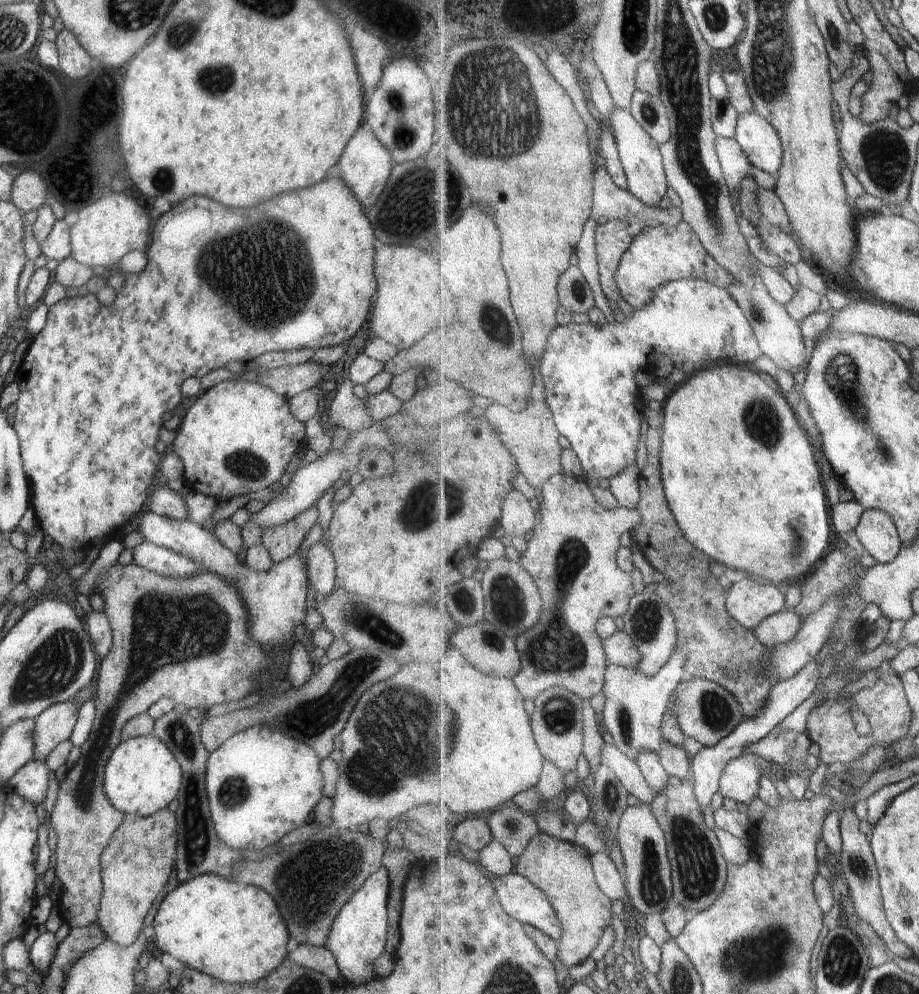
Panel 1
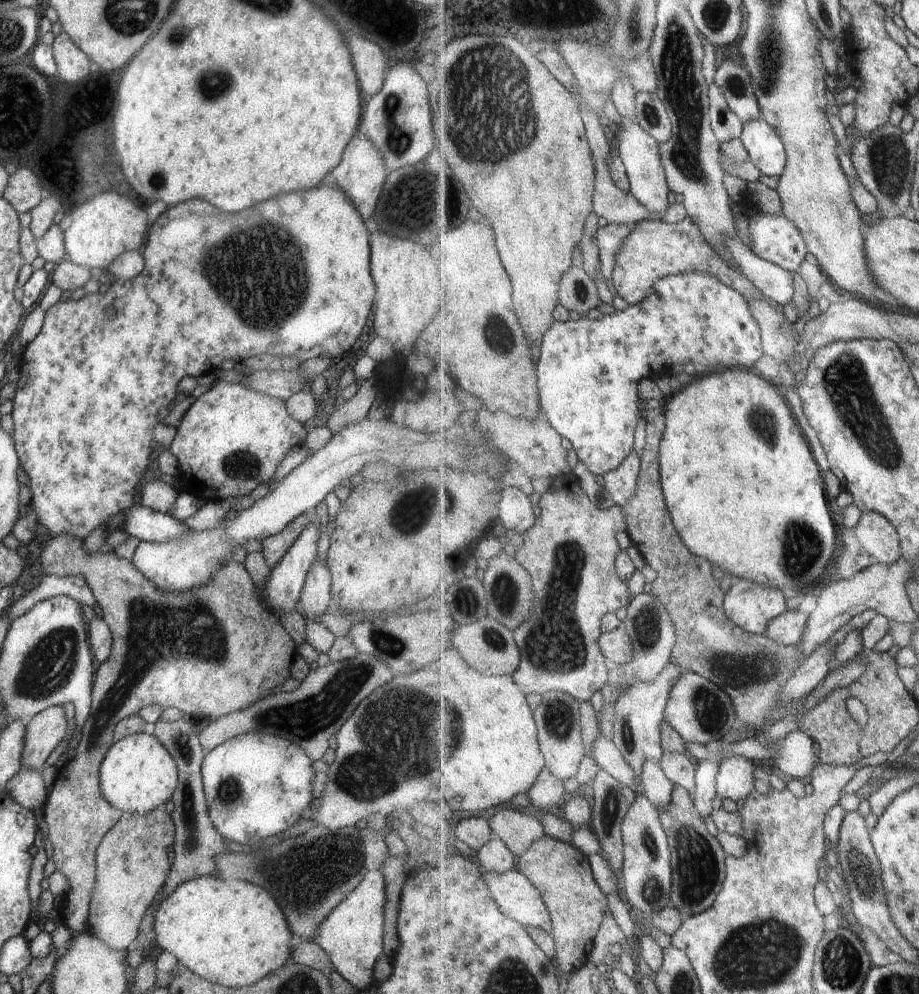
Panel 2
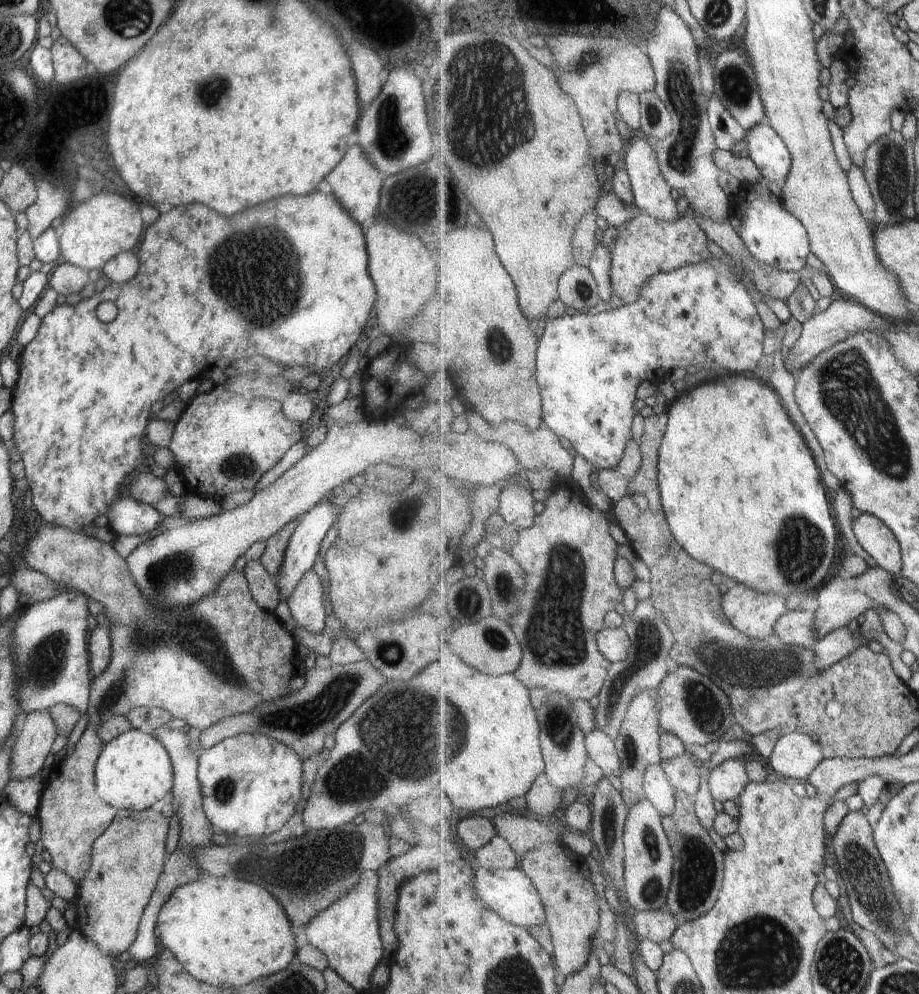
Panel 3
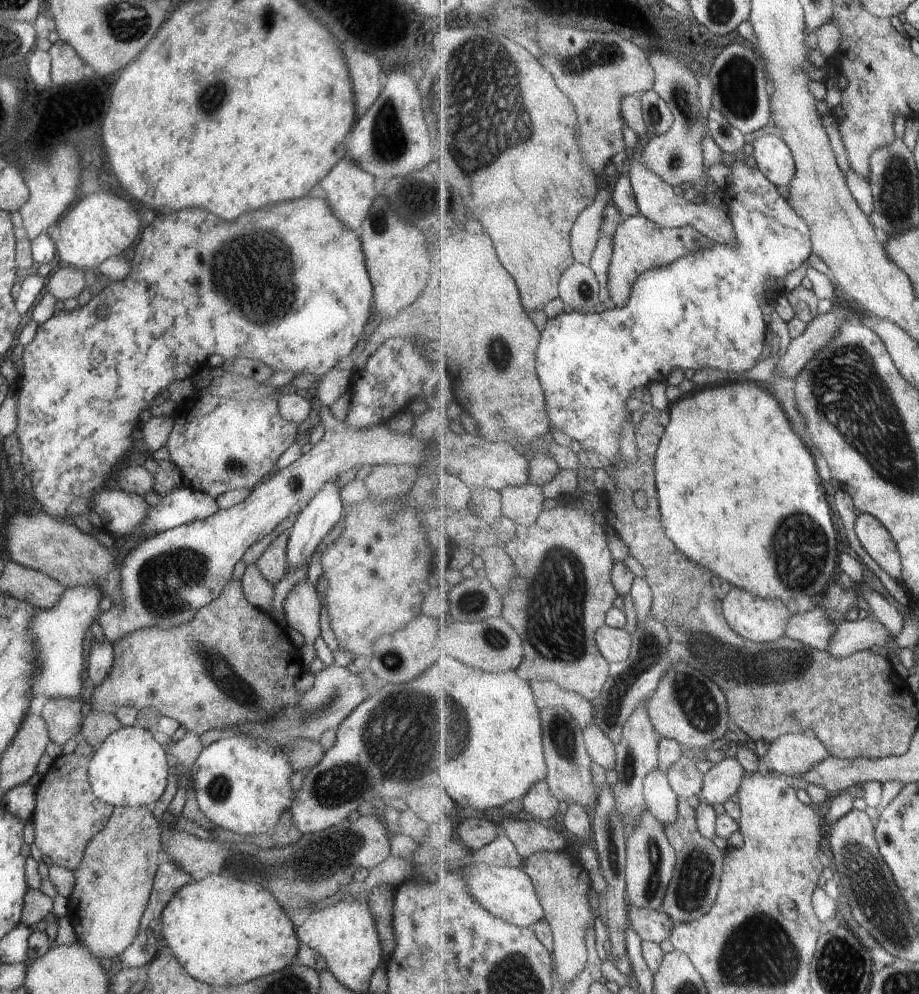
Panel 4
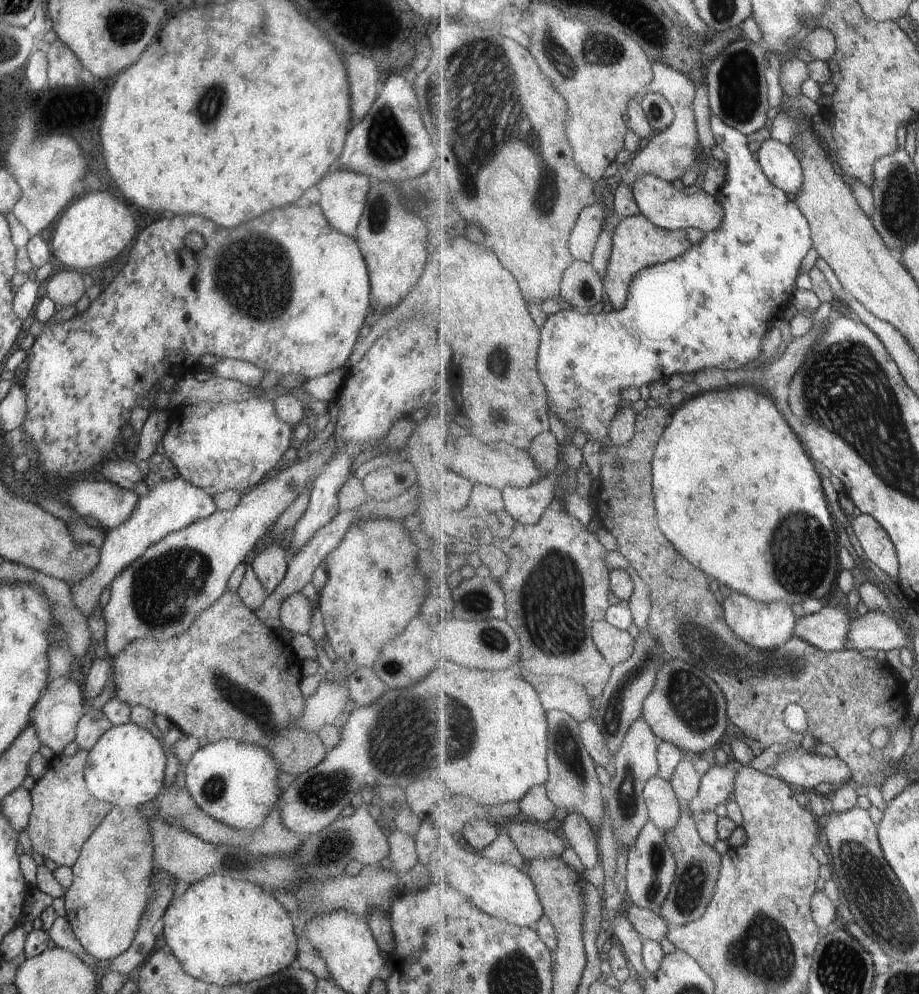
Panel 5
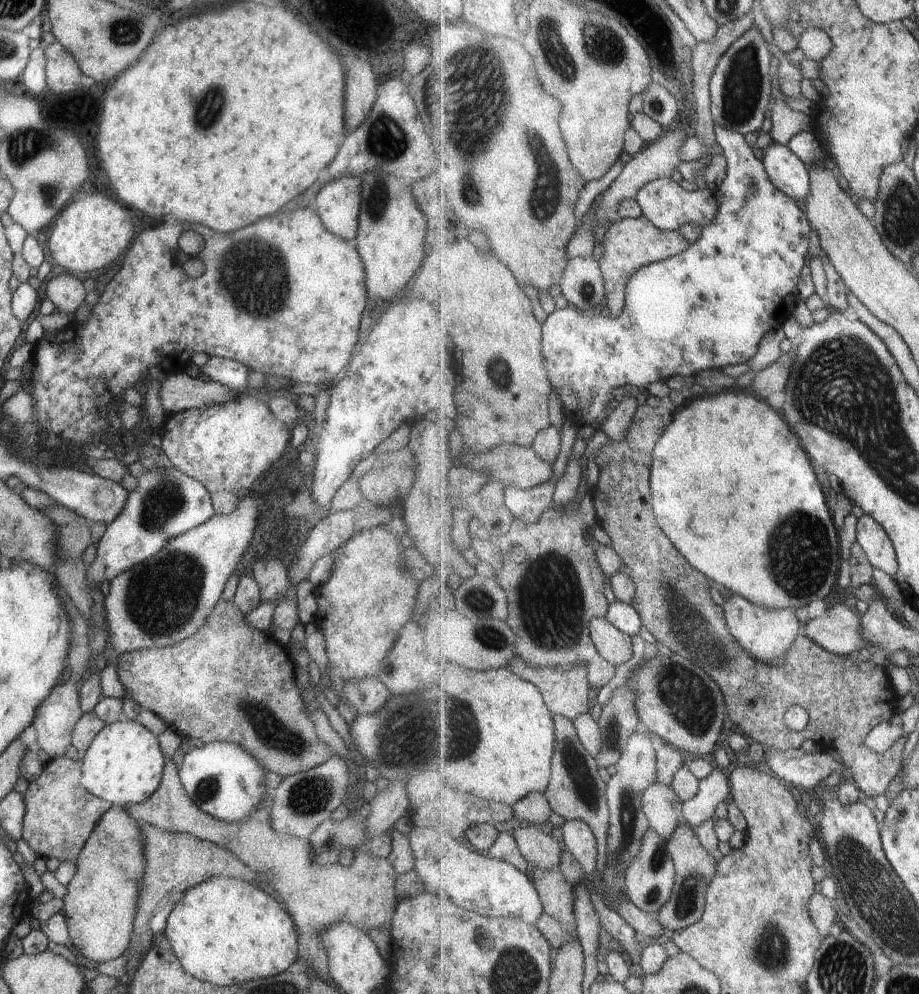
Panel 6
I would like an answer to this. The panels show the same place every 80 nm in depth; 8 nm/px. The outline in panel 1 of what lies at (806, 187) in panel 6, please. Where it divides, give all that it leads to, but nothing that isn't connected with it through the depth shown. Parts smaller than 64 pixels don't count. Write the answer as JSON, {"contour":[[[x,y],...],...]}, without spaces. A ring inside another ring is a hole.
{"contour":[[[756,111],[740,114],[735,139],[756,169],[770,175],[781,170],[782,141],[774,126]]]}

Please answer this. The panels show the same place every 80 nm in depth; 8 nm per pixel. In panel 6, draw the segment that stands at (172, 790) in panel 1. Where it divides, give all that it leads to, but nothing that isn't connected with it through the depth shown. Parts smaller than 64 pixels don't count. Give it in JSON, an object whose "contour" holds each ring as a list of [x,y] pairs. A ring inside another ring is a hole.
{"contour":[[[115,721],[105,725],[80,755],[79,784],[94,797],[113,806],[125,808],[147,800],[158,787],[165,764],[157,737],[151,733],[142,721]]]}

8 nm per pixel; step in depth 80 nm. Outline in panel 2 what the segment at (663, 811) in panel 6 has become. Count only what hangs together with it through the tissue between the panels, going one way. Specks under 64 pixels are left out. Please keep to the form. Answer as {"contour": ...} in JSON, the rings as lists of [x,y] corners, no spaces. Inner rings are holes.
{"contour":[[[646,760],[641,774],[644,794],[657,808],[664,809],[672,800],[674,782],[655,760]]]}

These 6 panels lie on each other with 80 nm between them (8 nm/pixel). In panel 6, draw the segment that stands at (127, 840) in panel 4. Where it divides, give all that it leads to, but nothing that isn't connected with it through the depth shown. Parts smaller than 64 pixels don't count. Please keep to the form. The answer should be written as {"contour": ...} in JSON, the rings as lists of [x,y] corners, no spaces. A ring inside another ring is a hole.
{"contour":[[[110,807],[98,818],[87,840],[78,852],[75,874],[66,884],[66,894],[62,898],[62,911],[66,918],[68,935],[72,946],[93,962],[104,963],[125,952],[130,943],[132,922],[136,913],[138,883],[144,871],[143,835],[140,824],[131,818],[124,807]]]}

